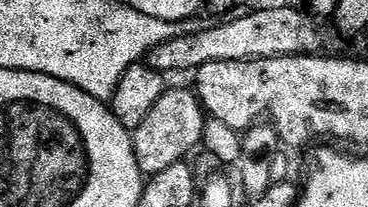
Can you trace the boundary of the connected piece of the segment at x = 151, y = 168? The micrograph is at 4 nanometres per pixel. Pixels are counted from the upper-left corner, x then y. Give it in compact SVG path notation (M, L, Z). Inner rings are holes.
M165 89L162 100L150 108L150 116L132 134L132 147L136 153L141 175L151 176L166 172L174 164L185 161L195 146L199 147L204 140L206 129L206 111L191 89Z

